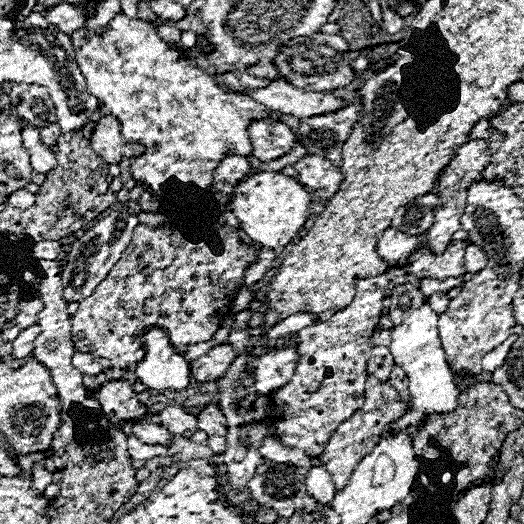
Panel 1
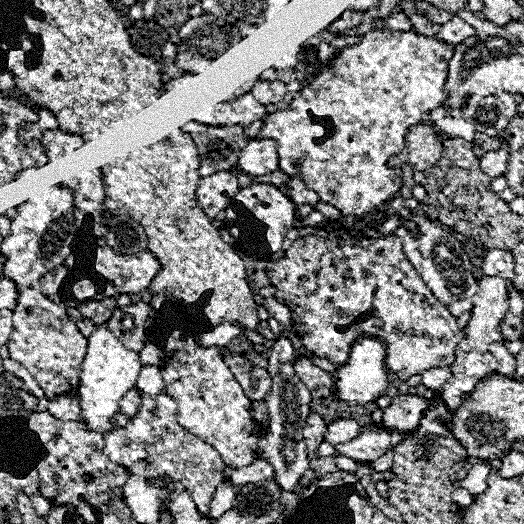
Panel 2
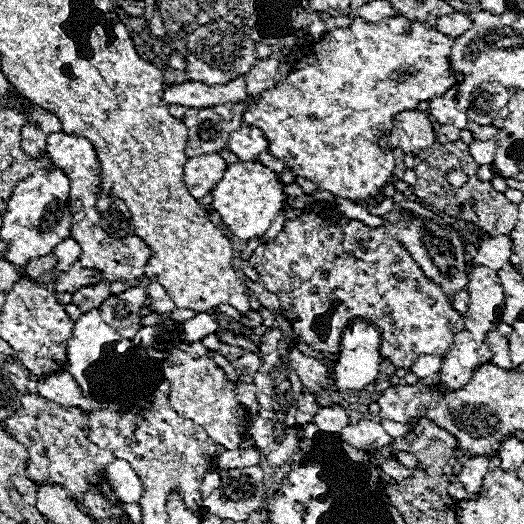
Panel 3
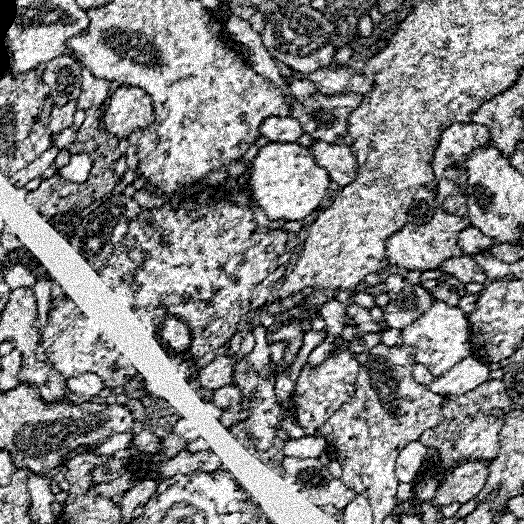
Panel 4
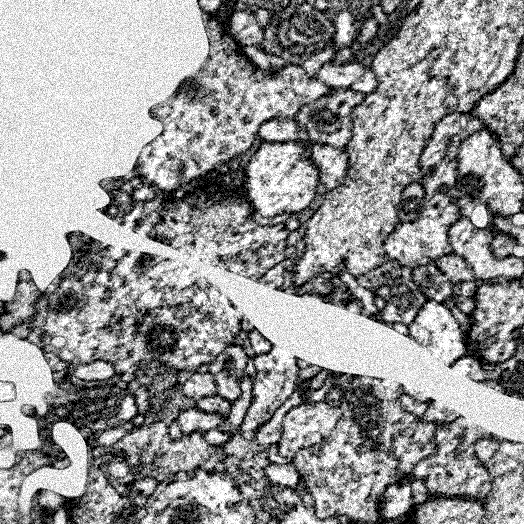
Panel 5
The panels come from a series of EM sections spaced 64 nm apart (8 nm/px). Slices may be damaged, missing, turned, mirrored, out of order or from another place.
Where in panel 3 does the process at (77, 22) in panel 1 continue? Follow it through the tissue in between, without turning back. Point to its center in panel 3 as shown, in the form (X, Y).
(455, 25)

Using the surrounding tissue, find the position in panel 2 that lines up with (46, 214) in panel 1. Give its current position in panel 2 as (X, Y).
(497, 222)

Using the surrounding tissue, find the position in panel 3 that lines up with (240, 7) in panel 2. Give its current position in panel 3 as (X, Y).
(249, 20)

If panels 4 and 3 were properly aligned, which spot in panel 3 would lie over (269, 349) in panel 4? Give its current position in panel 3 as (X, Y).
(257, 358)

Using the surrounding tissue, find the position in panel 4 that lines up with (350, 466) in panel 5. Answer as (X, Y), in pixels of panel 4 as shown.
(371, 431)

